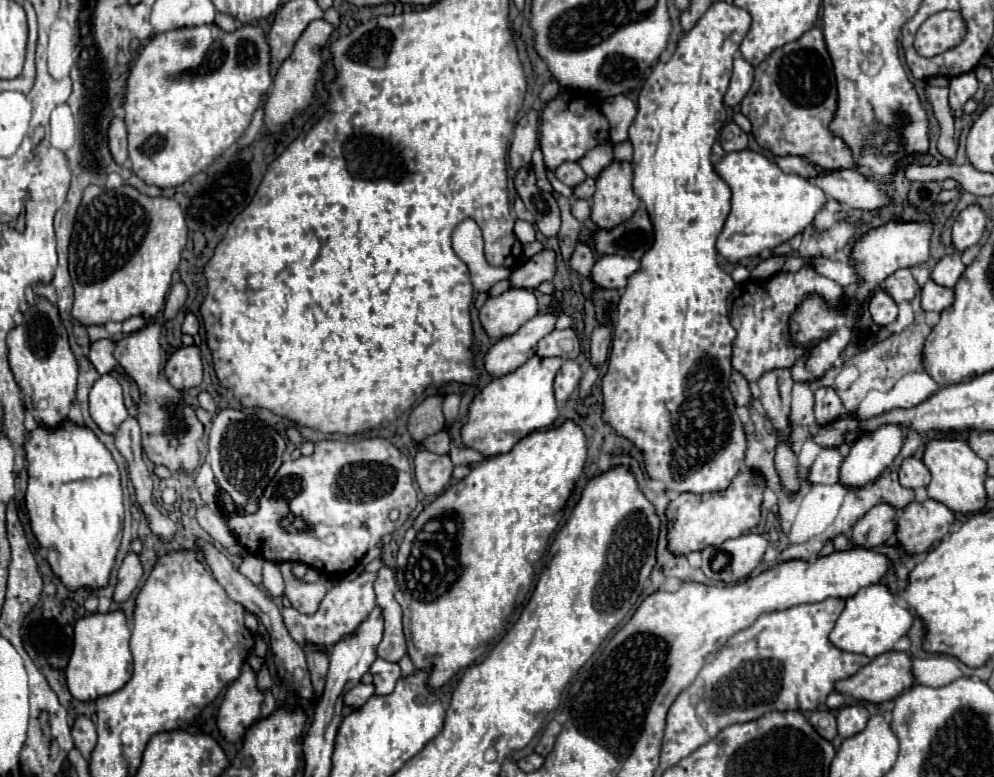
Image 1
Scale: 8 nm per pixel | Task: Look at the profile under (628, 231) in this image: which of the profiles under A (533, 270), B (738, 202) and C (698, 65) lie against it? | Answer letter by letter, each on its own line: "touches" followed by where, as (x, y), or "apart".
A: apart
B: apart
C: touches (652, 229)

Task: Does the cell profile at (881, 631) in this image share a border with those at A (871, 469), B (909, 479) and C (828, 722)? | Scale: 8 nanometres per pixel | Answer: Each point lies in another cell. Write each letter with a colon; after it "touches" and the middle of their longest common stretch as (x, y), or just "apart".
A: apart
B: apart
C: apart

